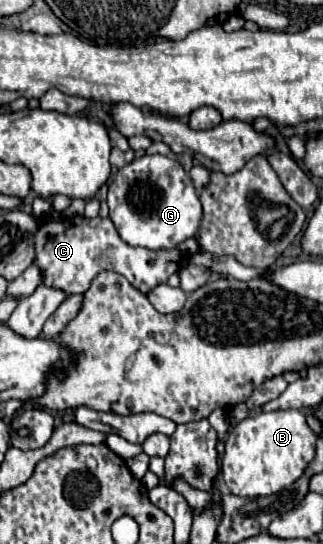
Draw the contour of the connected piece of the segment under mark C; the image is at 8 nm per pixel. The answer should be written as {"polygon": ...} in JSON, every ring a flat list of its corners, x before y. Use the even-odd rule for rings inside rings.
{"polygon":[[51,216,37,218,39,226,35,230,35,260,33,264,41,270,43,283,50,288,63,290,69,294,83,294,89,288,89,282,101,270,113,270,125,276,142,293,147,294,153,286,167,282,171,274,181,270,187,264,187,254,177,248,171,250,147,250,125,244,113,222,109,218,61,218,53,220]]}

